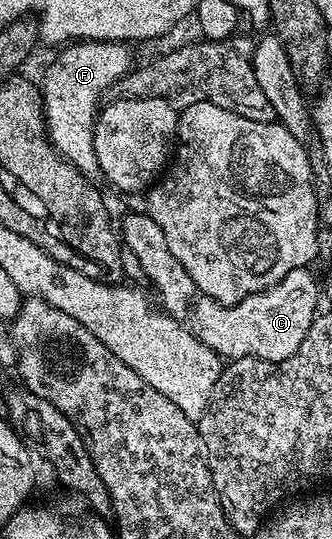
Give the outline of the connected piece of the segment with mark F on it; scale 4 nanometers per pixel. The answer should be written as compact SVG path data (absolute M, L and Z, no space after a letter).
M124 41L72 43L61 50L63 52L48 66L41 79L47 137L56 152L90 180L102 175L95 146L95 118L108 87L130 72L134 65L130 48Z

